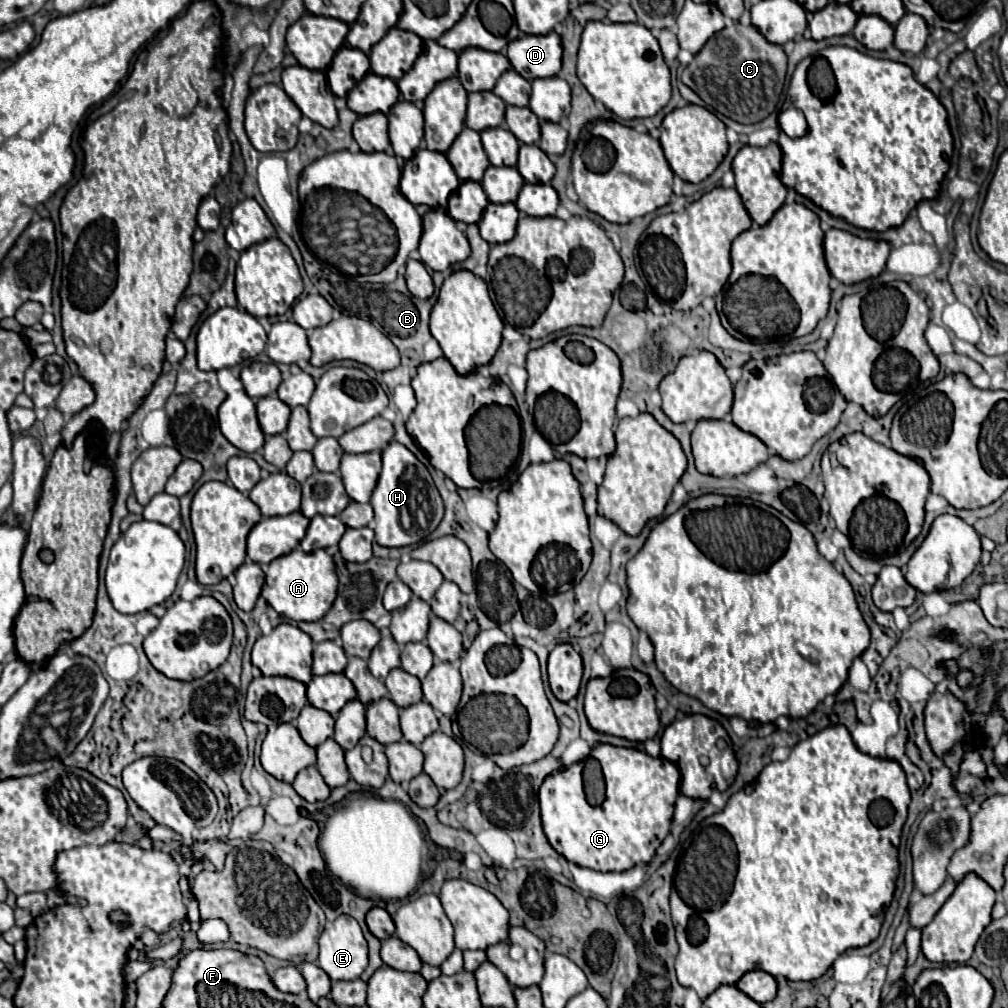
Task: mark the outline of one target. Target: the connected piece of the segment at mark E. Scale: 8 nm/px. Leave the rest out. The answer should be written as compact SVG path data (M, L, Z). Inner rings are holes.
M341 915L337 917L329 927L325 927L321 939L319 939L321 951L319 951L319 959L317 965L333 979L333 981L341 981L341 979L357 979L365 967L367 967L367 941L361 933L359 923L351 917L351 915Z

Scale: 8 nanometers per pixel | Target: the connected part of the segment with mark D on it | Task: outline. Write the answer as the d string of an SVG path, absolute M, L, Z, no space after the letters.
M551 31L549 35L521 35L513 39L513 43L509 43L507 47L507 57L513 69L527 81L533 81L537 77L555 77L561 71L561 53L561 37L555 31Z

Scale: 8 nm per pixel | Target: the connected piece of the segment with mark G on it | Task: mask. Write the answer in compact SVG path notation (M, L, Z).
M607 743L595 745L591 755L601 763L603 777L607 783L607 797L599 807L587 803L582 777L583 761L547 775L545 783L539 789L542 827L551 847L567 861L573 861L581 867L589 867L595 871L625 871L639 863L649 863L651 857L655 855L657 845L669 833L671 827L673 807L679 795L677 767L663 757L651 757L633 747L615 747Z

